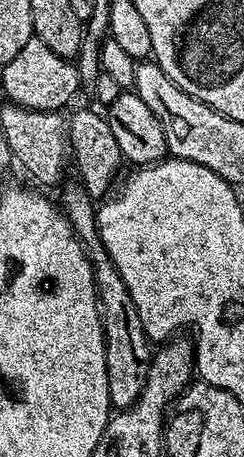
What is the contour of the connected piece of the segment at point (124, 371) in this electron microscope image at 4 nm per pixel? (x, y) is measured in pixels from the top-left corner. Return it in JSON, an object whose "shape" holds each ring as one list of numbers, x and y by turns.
{"shape":[[73,184,64,190,62,209,80,243,88,251,88,259,92,261,96,298,100,301,100,319,104,325,108,400,117,411,128,410,136,403,138,396,142,396,142,388,146,388,154,350,142,328,138,308,134,308,134,300,130,300,130,291,126,288,118,268,114,268,100,239,100,229,96,226,97,207,94,205,94,199,84,191,83,186]]}

